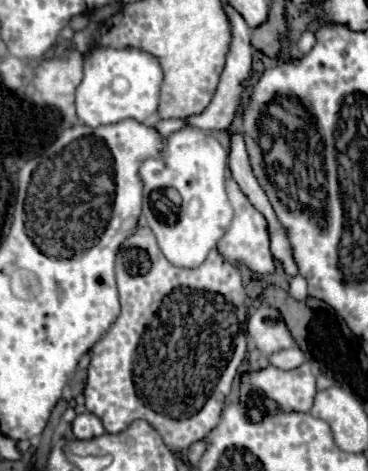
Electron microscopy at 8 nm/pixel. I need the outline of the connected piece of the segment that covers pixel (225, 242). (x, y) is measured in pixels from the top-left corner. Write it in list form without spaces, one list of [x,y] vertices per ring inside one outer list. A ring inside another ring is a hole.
[[[234,180],[226,182],[226,192],[228,192],[232,206],[234,206],[234,220],[232,220],[232,226],[228,228],[228,232],[218,242],[220,254],[224,254],[224,258],[228,258],[230,262],[246,264],[258,276],[270,274],[274,270],[274,258],[268,248],[268,234],[266,234],[266,226],[264,226],[264,216],[248,202],[248,198],[242,194],[242,190],[236,186]]]

